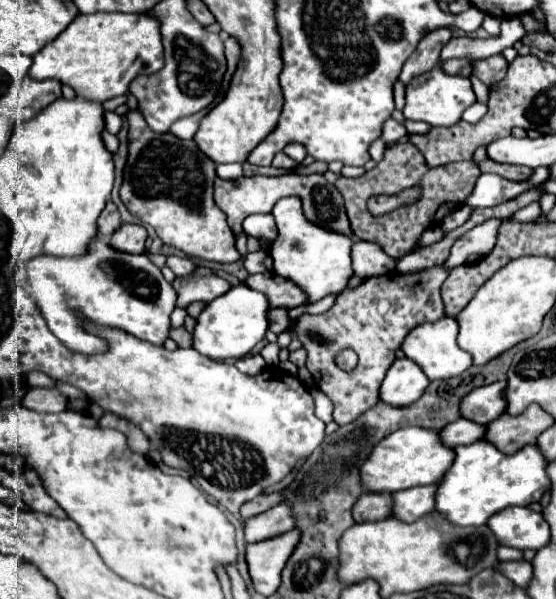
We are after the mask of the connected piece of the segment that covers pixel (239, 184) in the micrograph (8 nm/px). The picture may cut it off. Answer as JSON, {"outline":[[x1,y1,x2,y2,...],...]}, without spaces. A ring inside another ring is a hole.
{"outline":[[289,173,276,176,276,178,255,175,252,178,242,176,242,178,236,178,236,180,216,178,216,182,214,182,214,202,226,214,228,226,232,228,234,234,242,232,242,222,244,222,246,216,268,214,272,210,272,206,284,196,298,196,302,200,304,216,306,216,308,222,312,222,320,228,326,228,330,232,338,232,338,234,344,234,344,236,350,236,350,238,354,236,352,228,350,228,350,220,346,216,346,206,344,206,342,194,322,174,300,176,300,174]]}

